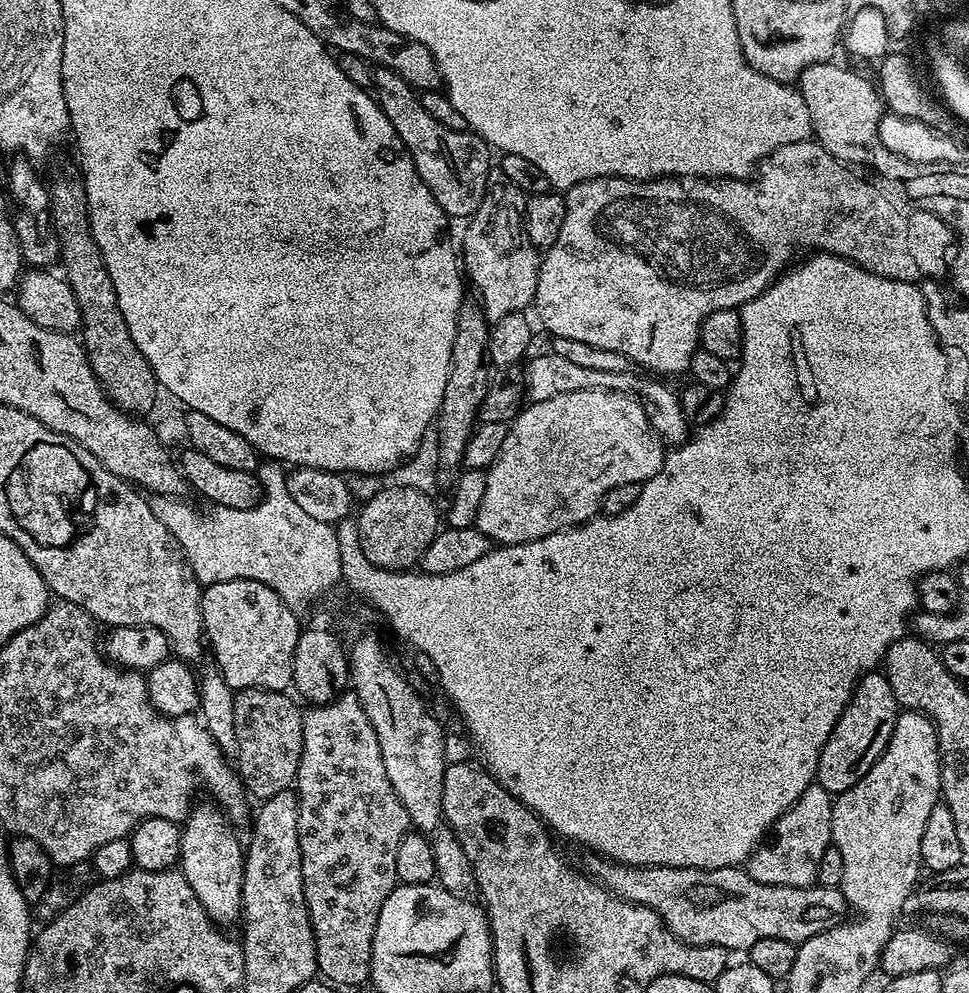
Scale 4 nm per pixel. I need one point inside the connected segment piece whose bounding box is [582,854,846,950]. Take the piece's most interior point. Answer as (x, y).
(723, 906)

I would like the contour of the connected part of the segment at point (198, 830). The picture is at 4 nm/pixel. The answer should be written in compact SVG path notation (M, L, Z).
M198 806L192 810L181 829L180 847L181 875L184 875L194 894L198 895L212 922L224 928L235 921L237 923L243 913L241 882L244 879L246 855L243 843L240 844L235 834L214 815L210 807Z

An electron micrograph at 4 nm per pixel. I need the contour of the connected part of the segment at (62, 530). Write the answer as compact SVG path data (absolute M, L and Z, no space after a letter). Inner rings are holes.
M48 446L48 466L52 466L52 468L48 468L48 472L40 472L40 476L38 476L40 482L46 482L46 484L40 484L42 488L30 488L30 496L26 494L26 498L14 496L14 490L6 490L6 506L12 510L10 516L14 518L14 522L24 532L28 532L28 536L34 540L34 544L52 552L54 550L52 546L58 548L62 542L66 542L70 538L72 530L66 520L66 518L70 518L70 508L68 508L66 500L82 486L84 474L76 466L76 462L72 460L70 454L66 454L62 448L54 448L54 446ZM52 454L54 454L54 458L58 458L58 456L62 458L60 462L54 460L54 466L52 466ZM64 468L66 468L66 472L62 472ZM32 496L34 496L34 500L32 500Z

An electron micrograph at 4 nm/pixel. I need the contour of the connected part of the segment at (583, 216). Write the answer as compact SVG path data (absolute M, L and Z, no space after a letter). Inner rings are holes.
M806 139L797 144L788 144L767 157L759 165L760 181L757 184L752 184L751 179L731 178L700 178L695 182L681 182L676 178L628 180L624 176L599 176L593 180L582 180L573 188L567 189L564 196L566 218L562 222L562 234L558 234L558 242L554 242L554 246L543 253L534 309L536 308L541 322L549 328L552 336L570 338L574 342L586 342L595 348L626 354L626 358L633 365L641 364L642 367L653 368L656 372L687 373L692 356L702 344L700 328L703 327L704 320L715 312L740 310L745 304L757 300L776 283L785 271L783 268L791 262L792 255L799 248L804 254L813 252L840 256L843 260L850 260L860 268L881 276L884 280L907 280L906 266L911 264L911 261L905 259L908 254L902 250L903 222L889 210L892 198L889 195L883 196L874 185L867 184L862 177L855 176L851 171L855 172L851 167L836 160L819 142Z

